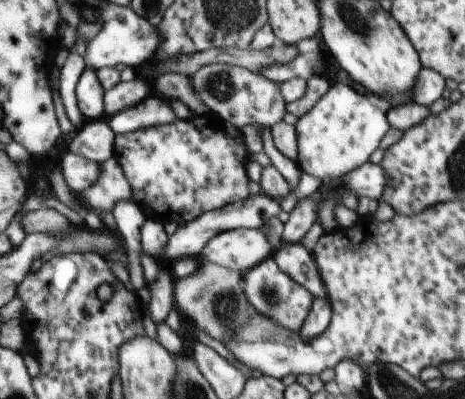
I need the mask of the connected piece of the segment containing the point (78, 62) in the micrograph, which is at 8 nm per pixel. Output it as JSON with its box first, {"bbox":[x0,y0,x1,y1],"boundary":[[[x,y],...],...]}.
{"bbox":[59,46,87,131],"boundary":[[[72,46],[59,76],[59,94],[61,95],[68,119],[70,119],[76,131],[82,129],[87,122],[83,111],[78,107],[75,92],[76,84],[86,68],[85,66],[85,59]]]}

